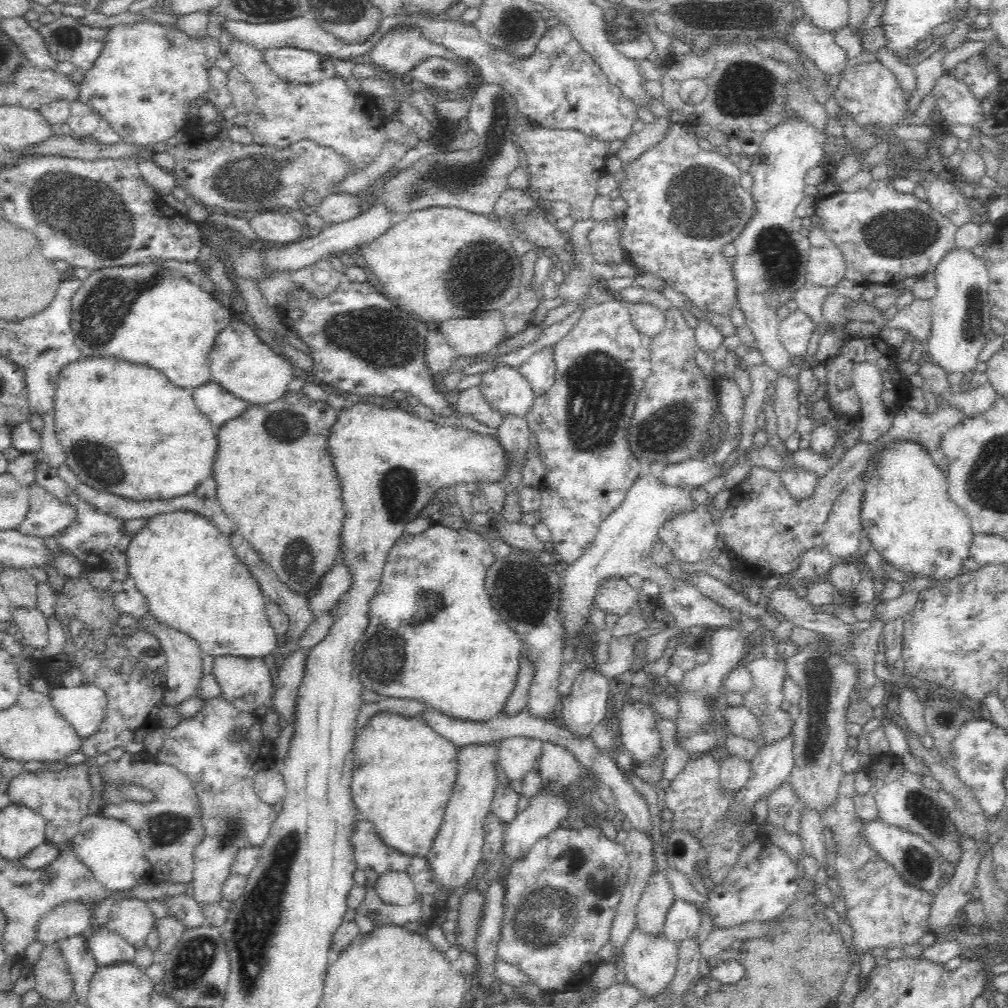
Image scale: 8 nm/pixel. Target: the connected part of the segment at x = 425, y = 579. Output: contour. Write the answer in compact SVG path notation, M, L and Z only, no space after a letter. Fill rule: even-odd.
M432 522L429 528L419 534L407 531L394 542L386 554L386 560L384 560L384 566L380 572L380 578L378 578L378 587L375 588L374 595L370 597L370 602L366 606L366 628L364 628L362 636L354 642L354 648L350 650L350 672L358 677L364 692L377 692L384 697L414 699L426 707L435 708L442 714L461 721L483 723L505 712L509 698L516 688L524 656L520 637L500 620L500 616L494 612L494 608L490 604L490 597L484 590L486 570L494 560L492 551L488 541L475 531L470 531L464 527L449 528L438 522Z

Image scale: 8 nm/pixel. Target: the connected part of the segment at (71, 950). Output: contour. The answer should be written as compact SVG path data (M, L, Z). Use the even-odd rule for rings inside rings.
M82 934L57 940L54 944L58 947L58 953L72 975L75 984L74 994L84 1005L90 979L98 969L89 940L85 934Z

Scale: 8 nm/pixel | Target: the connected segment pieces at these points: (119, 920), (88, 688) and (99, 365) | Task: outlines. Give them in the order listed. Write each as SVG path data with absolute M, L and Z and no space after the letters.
M136 897L118 899L110 906L109 919L105 928L137 949L146 943L146 937L156 927L156 921L146 901Z
M92 684L56 686L49 692L49 698L59 715L85 740L100 730L107 705L107 697L101 688Z
M81 358L66 366L53 401L54 430L66 451L65 463L82 482L128 501L165 501L194 493L206 478L214 476L219 445L218 432L196 408L193 391L174 386L158 370L114 358Z

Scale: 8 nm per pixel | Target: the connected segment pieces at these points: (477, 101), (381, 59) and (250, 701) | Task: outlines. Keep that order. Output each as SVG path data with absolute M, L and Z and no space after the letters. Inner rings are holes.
M480 79L474 83L471 90L474 94L473 103L465 119L468 121L469 129L474 130L479 136L478 145L474 148L468 148L466 154L462 154L462 149L458 149L446 150L440 154L434 152L434 154L426 154L426 156L418 158L407 168L398 171L390 180L386 180L382 187L372 190L362 202L365 210L384 207L386 213L390 215L388 226L402 222L402 219L415 210L432 206L463 208L471 213L487 216L493 212L502 191L508 188L508 174L514 172L516 168L525 167L524 155L516 143L516 134L512 130L517 125L519 110L516 97L508 92L505 82L488 82Z
M406 29L389 32L370 50L369 56L377 71L385 71L395 78L410 75L429 58L444 58L456 65L462 64L462 57L455 52L424 41L418 33Z
M215 657L211 673L220 685L220 694L231 705L244 712L254 711L262 704L269 704L275 693L270 661L244 657Z

